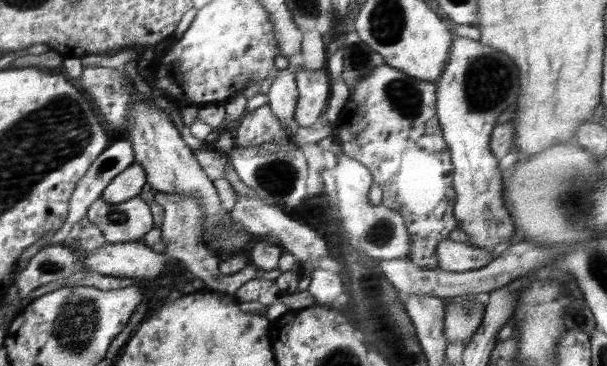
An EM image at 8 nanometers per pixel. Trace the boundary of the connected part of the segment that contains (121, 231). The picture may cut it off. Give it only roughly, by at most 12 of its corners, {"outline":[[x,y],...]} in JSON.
{"outline":[[141,195],[100,199],[88,217],[112,243],[141,242],[156,224]]}

